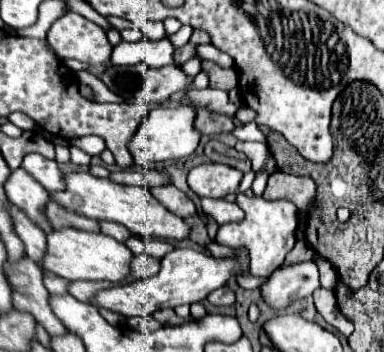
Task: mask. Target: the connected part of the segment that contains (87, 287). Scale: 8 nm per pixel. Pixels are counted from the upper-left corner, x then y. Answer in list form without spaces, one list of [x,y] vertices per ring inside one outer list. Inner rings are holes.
[[[70,282],[68,284],[68,292],[76,300],[84,300],[84,302],[88,302],[88,298],[92,298],[102,288],[106,288],[106,282]]]

